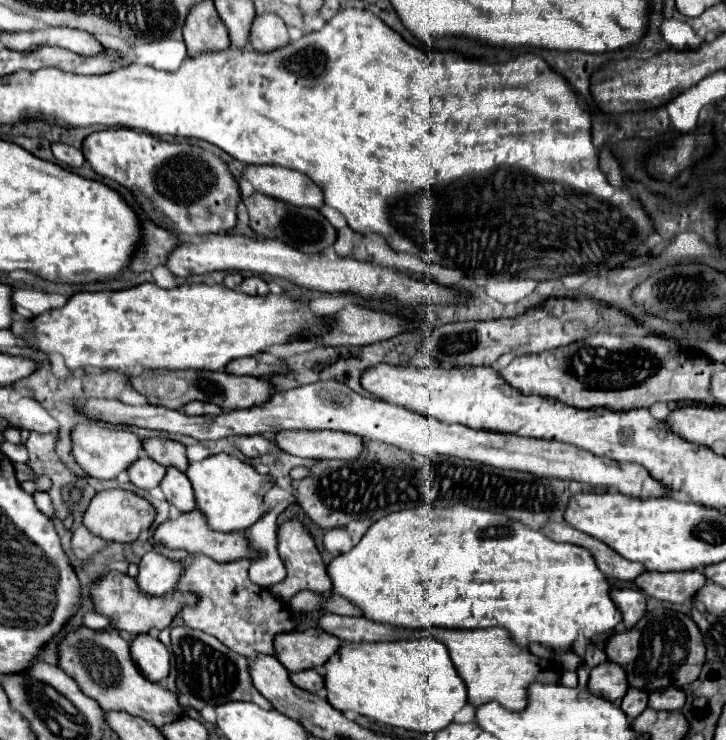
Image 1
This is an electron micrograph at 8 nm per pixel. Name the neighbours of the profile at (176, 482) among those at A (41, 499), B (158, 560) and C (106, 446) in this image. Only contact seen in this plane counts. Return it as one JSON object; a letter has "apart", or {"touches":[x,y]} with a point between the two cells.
{"A":"apart","B":"apart","C":"apart"}

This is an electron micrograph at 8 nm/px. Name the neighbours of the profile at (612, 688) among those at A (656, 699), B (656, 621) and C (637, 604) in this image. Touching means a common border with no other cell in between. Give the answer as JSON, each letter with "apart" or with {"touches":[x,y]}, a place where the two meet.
{"A":"apart","B":{"touches":[624,670]},"C":"apart"}

